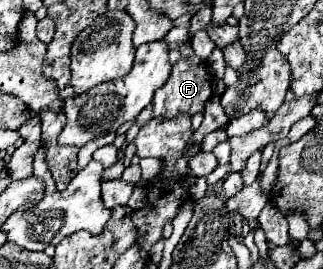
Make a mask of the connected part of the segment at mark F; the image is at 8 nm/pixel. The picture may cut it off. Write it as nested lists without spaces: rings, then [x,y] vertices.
[[[180,16],[172,30],[166,34],[166,42],[168,42],[168,50],[170,50],[170,64],[172,64],[172,74],[168,78],[168,82],[154,94],[152,100],[152,112],[154,118],[162,118],[162,120],[170,120],[176,118],[180,114],[198,114],[204,112],[206,102],[212,98],[214,94],[214,84],[212,84],[212,76],[208,72],[208,64],[198,58],[192,50],[192,46],[188,44],[188,26],[190,26],[190,16]]]

